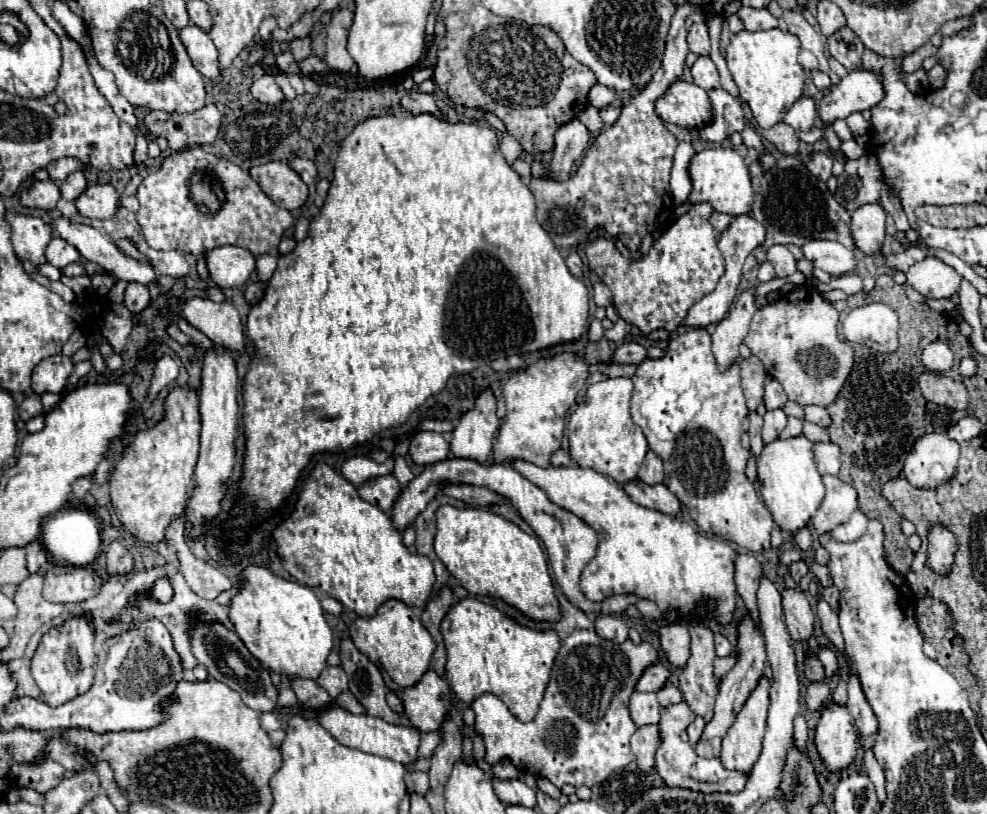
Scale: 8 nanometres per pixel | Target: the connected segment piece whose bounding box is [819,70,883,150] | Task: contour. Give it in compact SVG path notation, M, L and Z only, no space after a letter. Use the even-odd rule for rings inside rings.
M855 70L841 78L837 86L831 88L827 96L819 102L819 118L825 130L825 140L833 150L839 150L841 142L833 132L831 124L839 118L847 118L853 112L863 112L865 108L875 106L883 98L883 84L877 74L867 70Z

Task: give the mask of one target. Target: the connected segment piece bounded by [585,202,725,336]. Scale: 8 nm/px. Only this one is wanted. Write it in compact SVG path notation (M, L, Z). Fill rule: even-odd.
M709 202L693 204L687 214L677 218L677 222L661 234L651 252L641 260L625 258L615 244L605 238L595 238L587 244L585 254L589 268L613 292L613 306L619 316L635 324L643 336L659 328L665 328L669 334L677 332L687 310L715 290L725 266L717 246L719 234L709 224L711 212L713 208Z

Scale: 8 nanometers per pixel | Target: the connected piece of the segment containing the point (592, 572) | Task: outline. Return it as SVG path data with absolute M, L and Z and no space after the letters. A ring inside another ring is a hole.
M513 460L511 466L519 470L529 482L537 484L541 490L547 492L551 502L557 506L577 514L583 522L587 522L597 534L599 534L599 548L595 558L583 568L579 588L587 598L593 602L603 602L603 598L615 596L615 594L637 594L639 598L653 600L663 612L673 606L679 612L679 618L683 620L687 614L691 614L693 606L705 602L707 598L715 598L717 610L711 612L717 622L729 624L733 618L735 610L735 598L737 598L737 588L735 588L735 548L727 544L725 540L715 540L711 536L701 536L695 532L693 526L685 524L679 516L663 514L645 506L639 506L631 502L631 498L623 492L623 488L615 480L607 480L603 474L591 470L591 468L581 468L581 466L535 466L525 460Z

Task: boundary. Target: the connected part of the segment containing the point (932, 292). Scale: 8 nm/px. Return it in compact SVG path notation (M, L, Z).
M927 256L911 266L905 274L907 284L921 292L925 298L951 298L959 290L961 276L941 260Z

